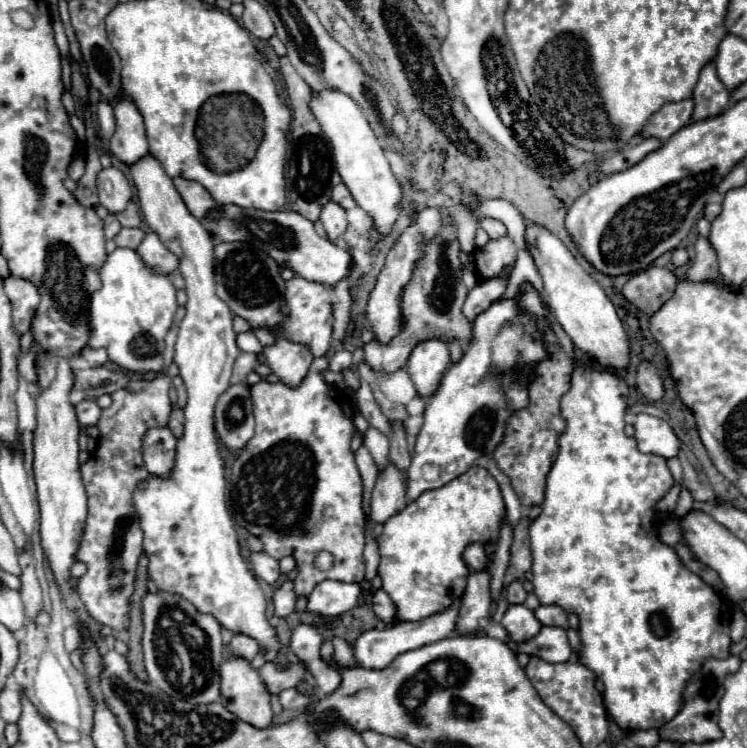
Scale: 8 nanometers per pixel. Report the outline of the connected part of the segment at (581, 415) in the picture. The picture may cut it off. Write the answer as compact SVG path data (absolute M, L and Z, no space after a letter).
M577 365L573 375L571 375L571 389L563 395L561 399L561 417L565 419L565 431L559 435L559 453L557 459L547 475L547 489L545 489L545 501L541 505L541 515L531 523L531 555L533 555L533 591L539 597L543 605L557 605L563 607L567 613L575 613L579 617L579 635L583 643L583 653L579 661L591 669L597 679L605 685L603 701L615 723L625 729L625 731L639 731L639 729L659 729L679 709L683 707L683 685L691 679L691 673L707 661L707 657L727 657L731 639L729 639L729 623L731 623L731 603L713 591L699 575L687 569L687 565L679 559L673 547L665 545L659 539L659 529L657 529L657 511L655 505L665 497L665 493L673 487L673 477L667 467L667 461L659 455L645 455L637 449L637 441L633 437L627 437L623 427L625 427L625 411L627 411L627 395L629 387L627 383L611 369L597 369L593 365Z

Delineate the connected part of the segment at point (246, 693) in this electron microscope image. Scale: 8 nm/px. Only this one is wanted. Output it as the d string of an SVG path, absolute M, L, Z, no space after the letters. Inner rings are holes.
M231 657L221 669L221 703L235 713L241 721L255 725L257 729L267 729L273 725L273 711L269 703L269 693L255 669L245 659Z

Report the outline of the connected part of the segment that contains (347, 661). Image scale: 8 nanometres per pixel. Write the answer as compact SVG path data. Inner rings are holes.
M333 637L333 647L335 647L335 659L339 661L339 665L343 665L343 669L357 667L355 657L351 657L351 647L343 639Z

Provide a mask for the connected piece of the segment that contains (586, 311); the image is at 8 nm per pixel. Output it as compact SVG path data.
M531 223L525 227L525 243L531 249L531 257L547 289L547 303L551 313L579 347L589 357L597 359L603 367L621 369L629 365L629 341L621 319L613 303L607 299L605 291L595 283L595 279L577 263L575 255L565 247L565 243L553 235L543 225Z

